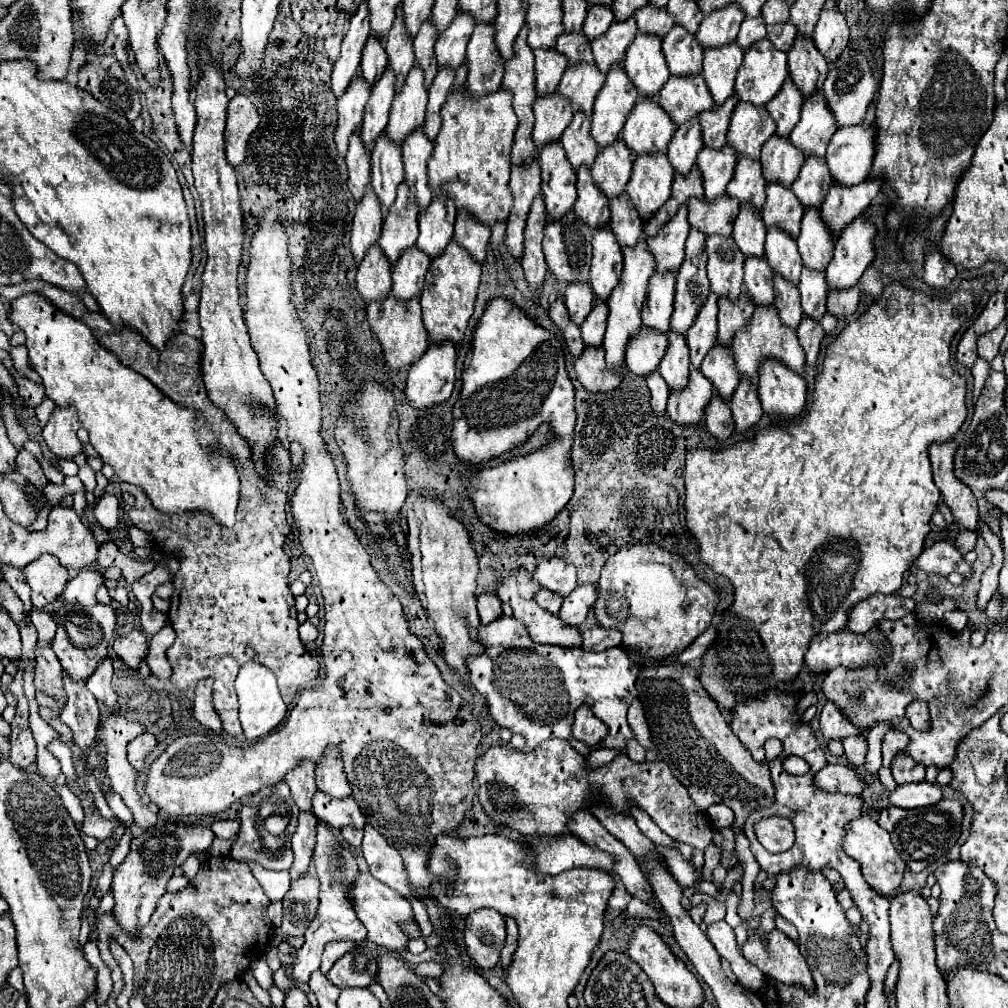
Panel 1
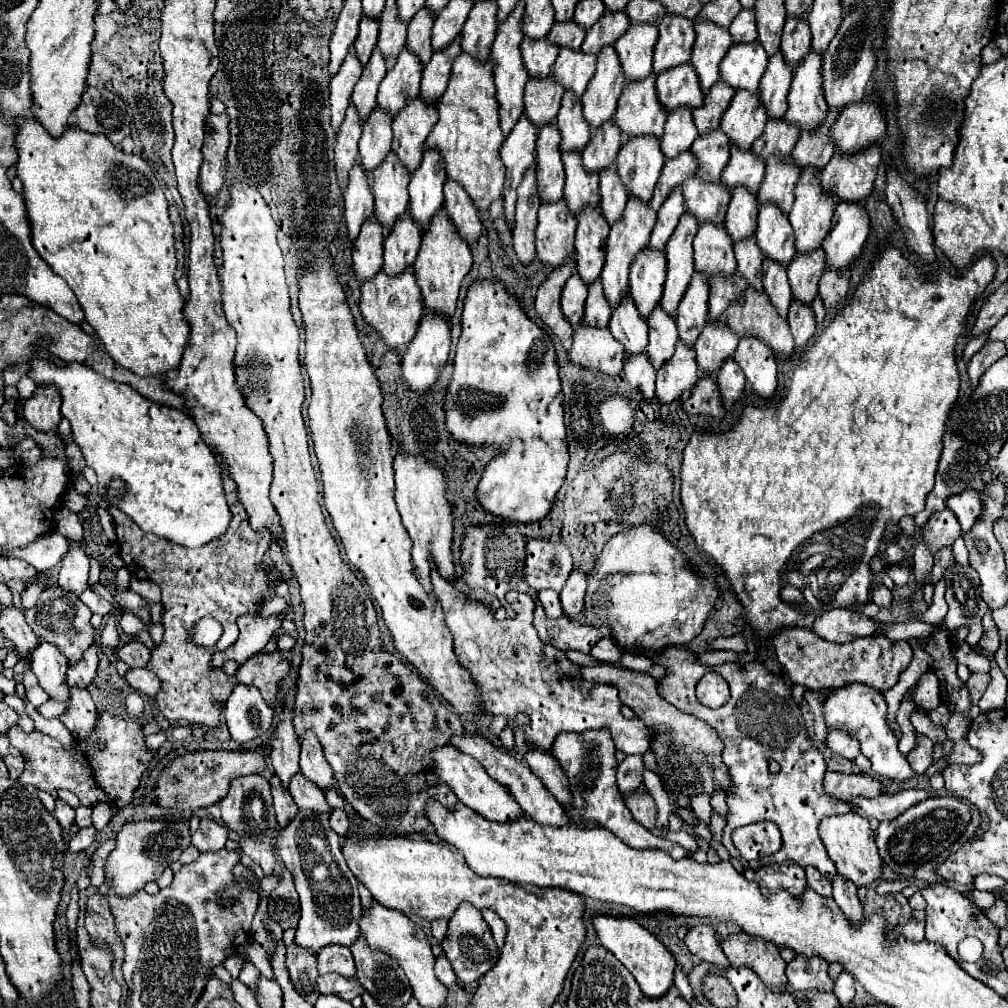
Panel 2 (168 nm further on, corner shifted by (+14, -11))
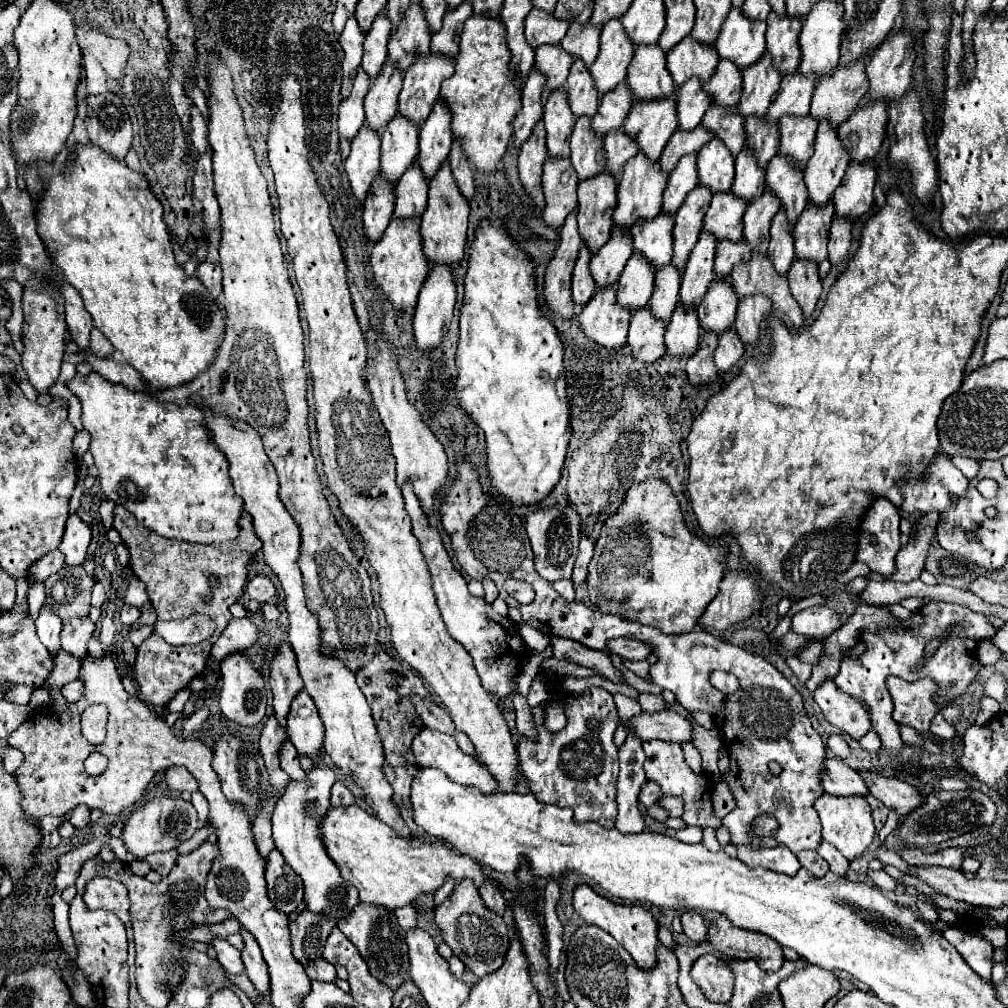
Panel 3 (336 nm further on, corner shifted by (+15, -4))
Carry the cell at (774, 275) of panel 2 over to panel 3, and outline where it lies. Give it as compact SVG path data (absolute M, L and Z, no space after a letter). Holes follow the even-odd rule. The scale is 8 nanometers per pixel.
M779 209L779 213L773 217L773 223L771 223L769 257L773 259L773 265L775 265L775 269L777 269L781 275L787 275L787 269L789 269L789 265L791 265L793 259L795 259L791 225L789 225L783 209Z

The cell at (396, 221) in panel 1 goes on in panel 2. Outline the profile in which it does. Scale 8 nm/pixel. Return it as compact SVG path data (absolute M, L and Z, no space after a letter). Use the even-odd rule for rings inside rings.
M394 154L388 156L388 160L378 166L378 172L374 172L374 182L372 182L372 192L376 200L376 210L374 218L382 224L384 232L390 234L396 220L406 212L408 208L408 176L406 168L398 164L398 158Z

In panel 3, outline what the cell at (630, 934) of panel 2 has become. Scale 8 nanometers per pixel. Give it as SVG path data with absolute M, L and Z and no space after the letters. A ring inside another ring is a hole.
M577 885L573 891L573 909L579 913L579 917L585 923L597 925L605 931L609 931L629 953L631 957L637 961L639 967L643 969L651 969L657 963L655 957L655 947L659 943L657 939L657 921L653 919L651 911L643 909L643 907L627 907L627 905L617 905L613 901L609 901L607 897L597 895L589 885Z

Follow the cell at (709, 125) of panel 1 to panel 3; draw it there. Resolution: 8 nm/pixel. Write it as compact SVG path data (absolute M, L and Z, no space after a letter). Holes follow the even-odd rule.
M721 59L715 69L715 75L703 87L707 93L711 93L715 97L717 105L735 107L739 103L741 91L743 91L741 71L733 61Z

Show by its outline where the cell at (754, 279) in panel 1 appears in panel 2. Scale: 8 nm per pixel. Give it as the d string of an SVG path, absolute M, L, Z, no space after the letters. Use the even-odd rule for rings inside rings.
M750 236L750 240L742 240L742 244L734 244L734 252L738 262L736 272L746 278L750 288L762 292L762 252L758 252L754 236Z

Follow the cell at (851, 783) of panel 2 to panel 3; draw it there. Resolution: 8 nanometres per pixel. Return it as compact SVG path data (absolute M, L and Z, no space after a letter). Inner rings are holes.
M869 771L861 773L861 777L865 779L869 793L889 809L897 811L901 819L905 819L909 813L913 813L925 803L925 797L905 781L899 781L895 777L885 777L879 773L869 773Z

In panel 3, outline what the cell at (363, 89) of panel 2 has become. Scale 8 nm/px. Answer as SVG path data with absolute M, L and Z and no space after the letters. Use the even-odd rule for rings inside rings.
M379 13L371 25L371 29L365 35L363 43L363 69L367 71L369 77L375 77L381 71L381 65L387 57L387 41L391 35L393 23L387 17L387 13Z

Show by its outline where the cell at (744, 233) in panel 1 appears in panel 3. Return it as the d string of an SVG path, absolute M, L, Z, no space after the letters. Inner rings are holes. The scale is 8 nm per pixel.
M745 147L735 157L735 181L731 191L751 201L753 197L759 197L763 189L765 189L765 169L757 163L757 159L753 157L753 151Z

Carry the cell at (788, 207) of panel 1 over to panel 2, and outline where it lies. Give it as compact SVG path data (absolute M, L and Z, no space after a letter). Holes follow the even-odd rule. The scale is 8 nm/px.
M770 160L770 164L766 164L766 174L756 194L758 206L772 204L780 208L784 214L788 214L794 202L796 182L798 182L798 172L790 168L790 160L786 160L786 164L774 164L774 160Z

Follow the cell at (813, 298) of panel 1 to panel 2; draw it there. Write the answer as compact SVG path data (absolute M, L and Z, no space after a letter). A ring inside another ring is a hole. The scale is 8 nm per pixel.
M822 250L812 252L810 256L794 256L788 268L788 282L792 288L794 300L804 306L810 306L816 298L818 280L824 272L824 256Z

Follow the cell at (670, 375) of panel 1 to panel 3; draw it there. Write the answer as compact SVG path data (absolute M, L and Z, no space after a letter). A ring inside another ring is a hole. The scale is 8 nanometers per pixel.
M665 265L655 273L655 289L649 301L655 317L661 317L665 325L673 315L673 309L679 303L679 287L681 287L681 271L675 265Z

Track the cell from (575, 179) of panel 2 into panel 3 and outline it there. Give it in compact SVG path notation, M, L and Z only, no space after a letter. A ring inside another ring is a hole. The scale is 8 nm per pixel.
M579 117L571 133L571 163L579 175L579 181L605 171L603 135L597 135L591 129L589 117Z

